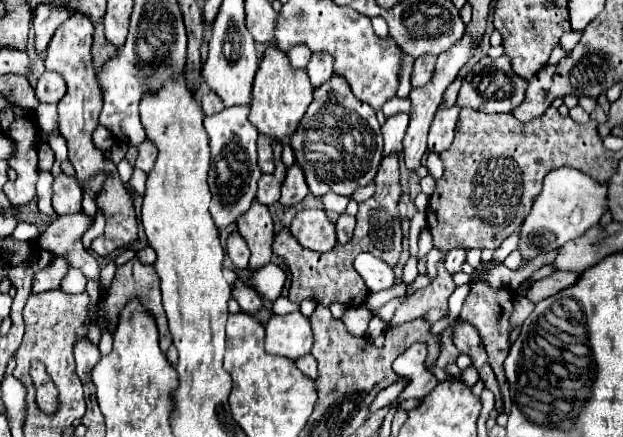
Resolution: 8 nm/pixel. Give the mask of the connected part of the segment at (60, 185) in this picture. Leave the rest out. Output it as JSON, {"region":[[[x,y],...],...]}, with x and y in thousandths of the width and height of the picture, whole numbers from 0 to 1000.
{"region":[[[96,400],[87,410],[87,451],[83,474],[90,492],[109,492],[125,487],[132,478],[132,432],[122,419],[122,410],[109,400]]]}

